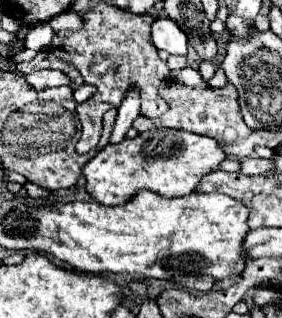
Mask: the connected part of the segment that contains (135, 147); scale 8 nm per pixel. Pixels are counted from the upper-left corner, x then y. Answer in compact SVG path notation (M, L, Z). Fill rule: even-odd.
M172 129L144 131L136 139L124 139L118 145L108 145L94 159L90 159L84 165L86 189L102 205L128 203L142 189L154 191L154 193L164 195L164 197L182 197L182 195L190 195L204 175L212 173L212 171L218 171L220 163L224 159L226 159L226 153L222 153L222 147L218 147L218 143L210 137L188 133L188 131L172 131Z

